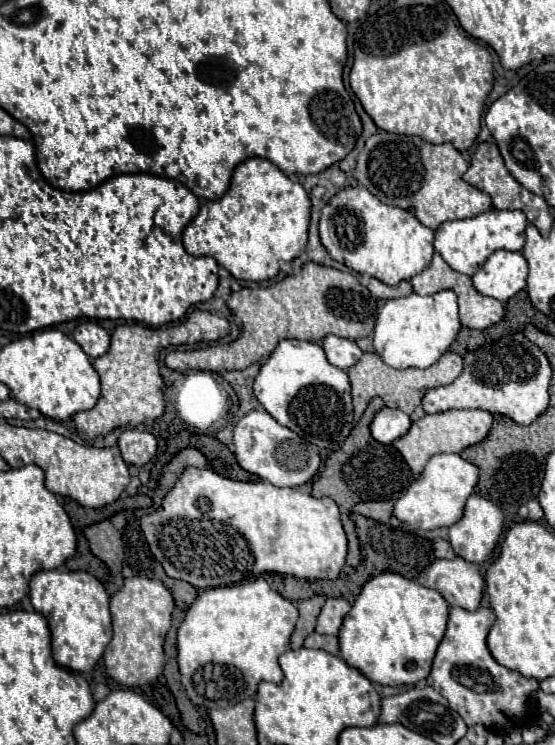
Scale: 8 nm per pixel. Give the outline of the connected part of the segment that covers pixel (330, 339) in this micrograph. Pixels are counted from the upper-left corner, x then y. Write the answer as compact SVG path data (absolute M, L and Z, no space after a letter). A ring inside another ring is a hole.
M327 336L323 340L323 350L327 354L327 360L341 370L351 368L363 356L363 350L357 348L355 340L347 340L339 336Z

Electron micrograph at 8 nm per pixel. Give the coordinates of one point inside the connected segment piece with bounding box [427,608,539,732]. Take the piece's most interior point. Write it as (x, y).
(481, 691)

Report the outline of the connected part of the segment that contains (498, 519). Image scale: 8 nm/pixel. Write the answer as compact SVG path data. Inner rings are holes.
M469 496L463 518L449 528L449 542L461 558L481 564L493 556L503 532L503 510L483 496Z

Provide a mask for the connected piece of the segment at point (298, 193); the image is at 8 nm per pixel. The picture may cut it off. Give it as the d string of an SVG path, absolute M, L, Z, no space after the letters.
M249 158L235 168L227 194L199 208L199 214L183 230L183 246L191 256L215 258L239 280L261 282L275 278L281 262L291 262L305 250L309 216L311 200L299 182L293 182L269 160Z

